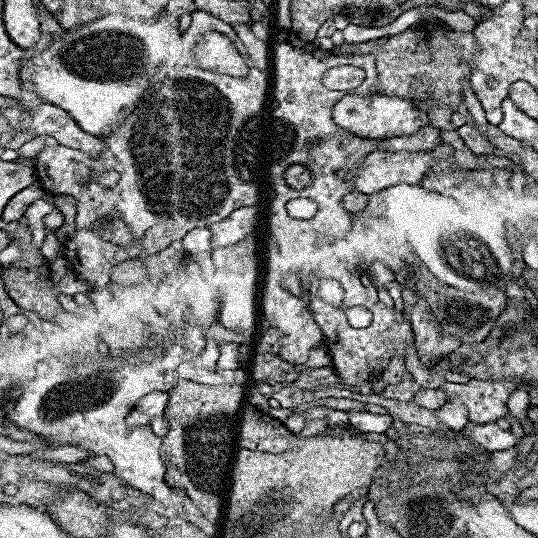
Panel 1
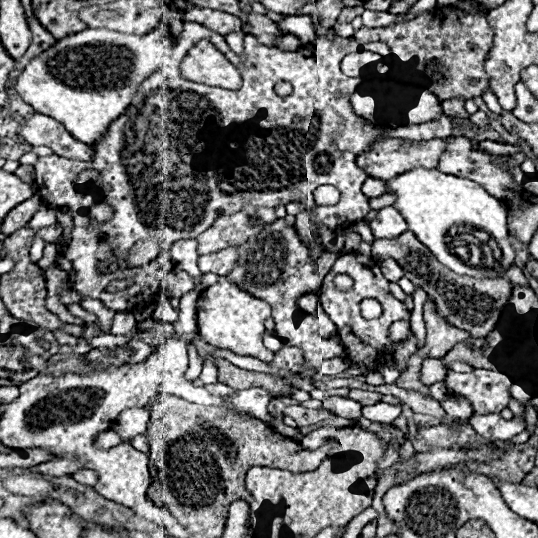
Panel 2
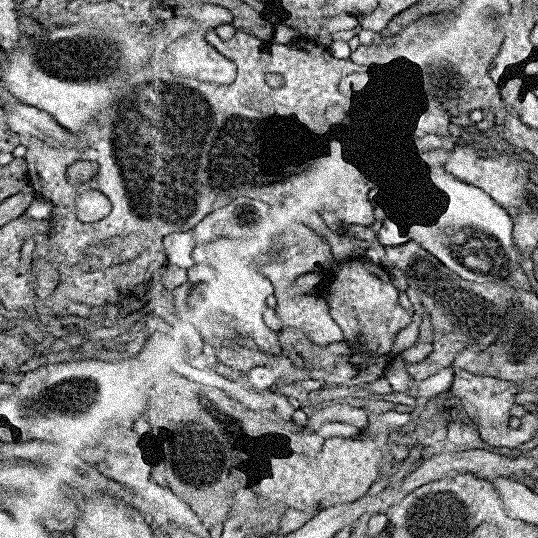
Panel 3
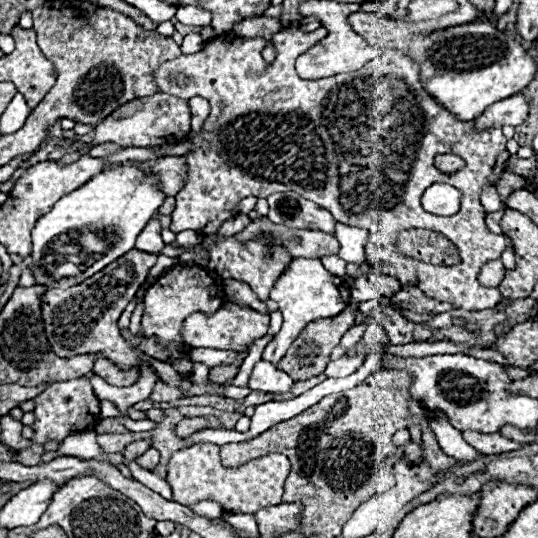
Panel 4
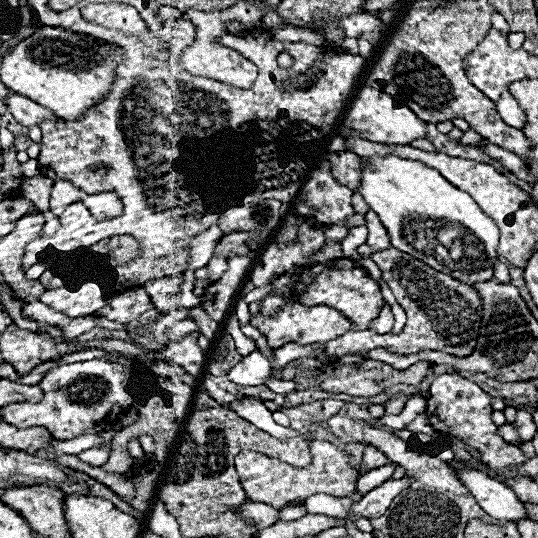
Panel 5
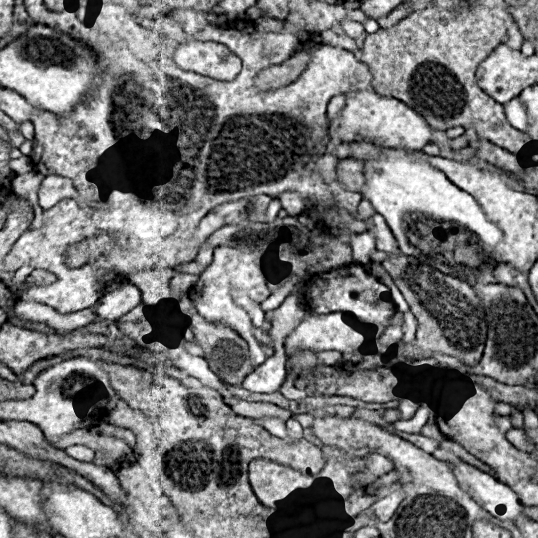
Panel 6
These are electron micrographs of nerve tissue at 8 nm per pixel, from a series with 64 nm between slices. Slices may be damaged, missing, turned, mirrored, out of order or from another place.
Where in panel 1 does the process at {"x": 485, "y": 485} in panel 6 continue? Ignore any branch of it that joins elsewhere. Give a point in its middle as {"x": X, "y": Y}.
{"x": 535, "y": 517}

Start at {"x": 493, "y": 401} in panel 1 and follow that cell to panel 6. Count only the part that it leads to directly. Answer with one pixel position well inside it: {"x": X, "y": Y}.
{"x": 465, "y": 415}

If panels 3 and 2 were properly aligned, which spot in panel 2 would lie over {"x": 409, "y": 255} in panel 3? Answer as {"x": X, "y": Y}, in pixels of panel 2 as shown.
{"x": 402, "y": 248}

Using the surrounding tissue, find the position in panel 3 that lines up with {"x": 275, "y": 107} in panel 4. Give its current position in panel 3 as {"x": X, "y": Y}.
{"x": 257, "y": 114}

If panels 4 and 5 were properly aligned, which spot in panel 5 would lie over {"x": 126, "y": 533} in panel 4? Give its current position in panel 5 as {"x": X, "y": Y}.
{"x": 403, "y": 529}

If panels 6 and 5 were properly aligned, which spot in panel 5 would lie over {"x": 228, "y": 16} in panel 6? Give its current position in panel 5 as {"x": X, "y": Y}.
{"x": 242, "y": 23}

